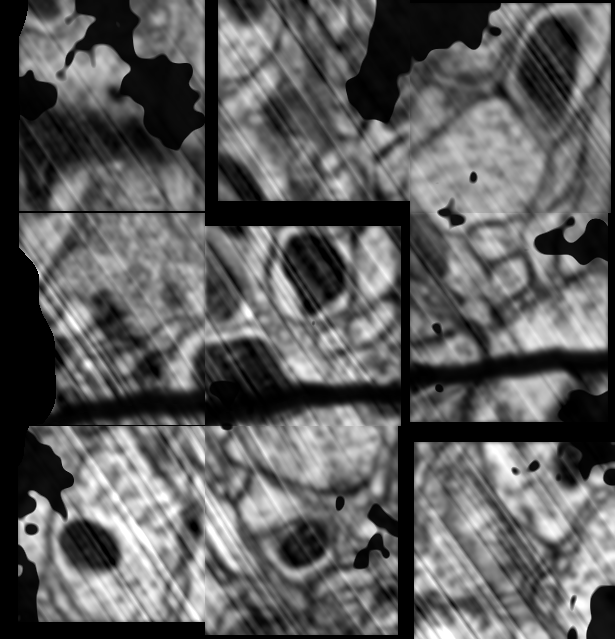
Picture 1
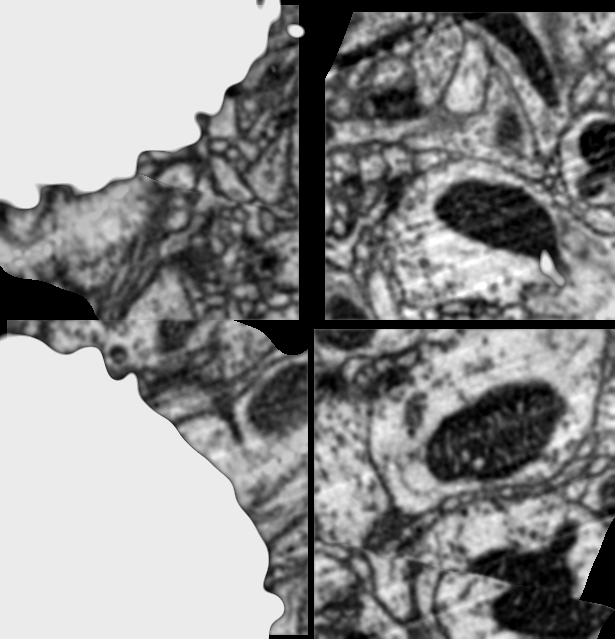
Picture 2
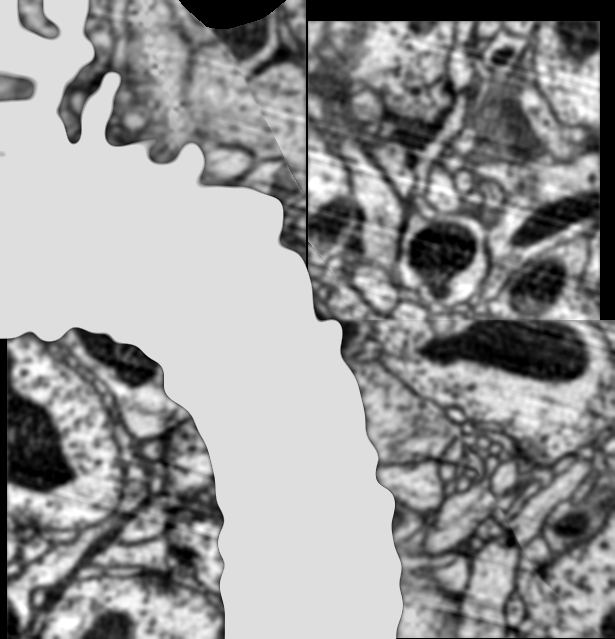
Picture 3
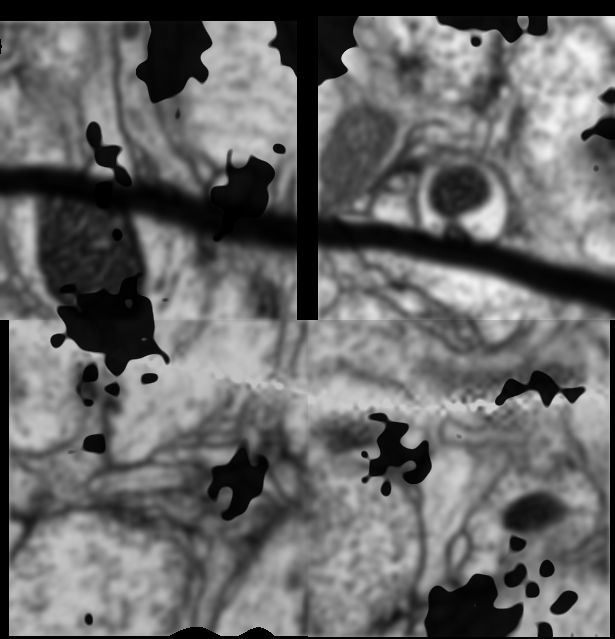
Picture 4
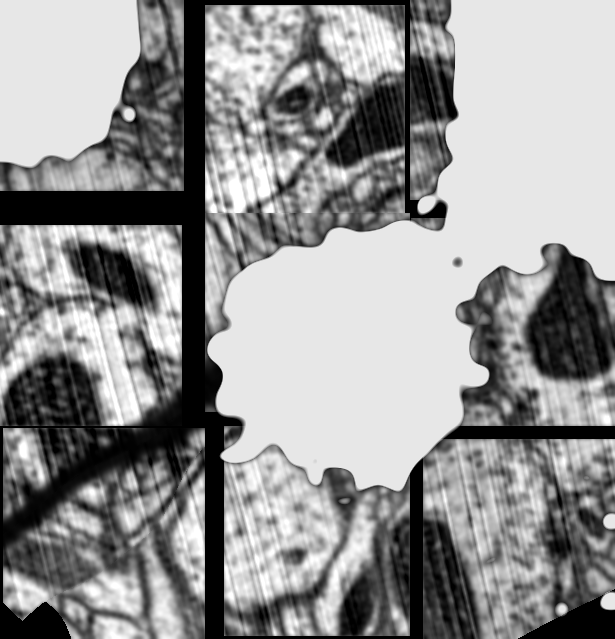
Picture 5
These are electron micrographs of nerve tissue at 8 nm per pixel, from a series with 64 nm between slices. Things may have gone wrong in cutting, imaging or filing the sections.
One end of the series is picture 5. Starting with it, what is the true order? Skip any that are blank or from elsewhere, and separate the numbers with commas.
5, 4, 2, 3, 1

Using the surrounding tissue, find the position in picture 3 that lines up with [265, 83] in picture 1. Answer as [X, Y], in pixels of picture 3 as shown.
[541, 123]

